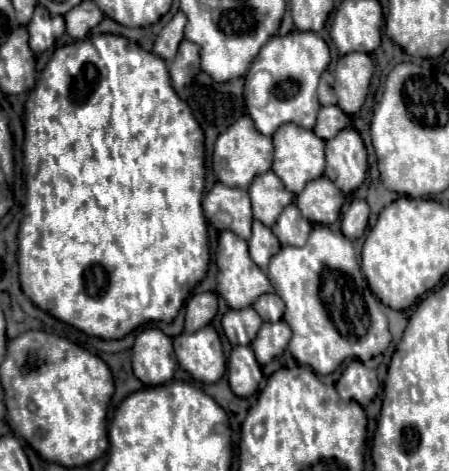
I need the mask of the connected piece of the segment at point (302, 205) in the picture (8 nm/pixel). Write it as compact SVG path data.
M323 175L319 179L309 181L305 189L297 195L295 203L303 217L307 217L311 223L331 225L339 219L343 193Z

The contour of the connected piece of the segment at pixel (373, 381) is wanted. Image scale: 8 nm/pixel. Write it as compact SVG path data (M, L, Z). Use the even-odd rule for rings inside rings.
M351 361L335 387L345 403L357 401L361 407L367 407L379 391L379 379L377 373L365 367L361 361Z

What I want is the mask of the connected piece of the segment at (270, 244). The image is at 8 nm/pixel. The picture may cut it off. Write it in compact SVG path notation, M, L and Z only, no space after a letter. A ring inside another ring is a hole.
M253 221L253 235L249 239L249 253L251 259L259 265L259 269L267 269L271 257L281 249L277 237L269 227L265 227L261 221Z

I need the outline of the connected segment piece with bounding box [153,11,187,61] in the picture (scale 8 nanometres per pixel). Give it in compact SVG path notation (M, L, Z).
M177 11L175 17L161 29L161 33L157 35L155 39L155 45L153 45L153 53L165 61L171 61L177 53L177 47L179 43L183 41L183 29L187 25L187 17L185 13Z

